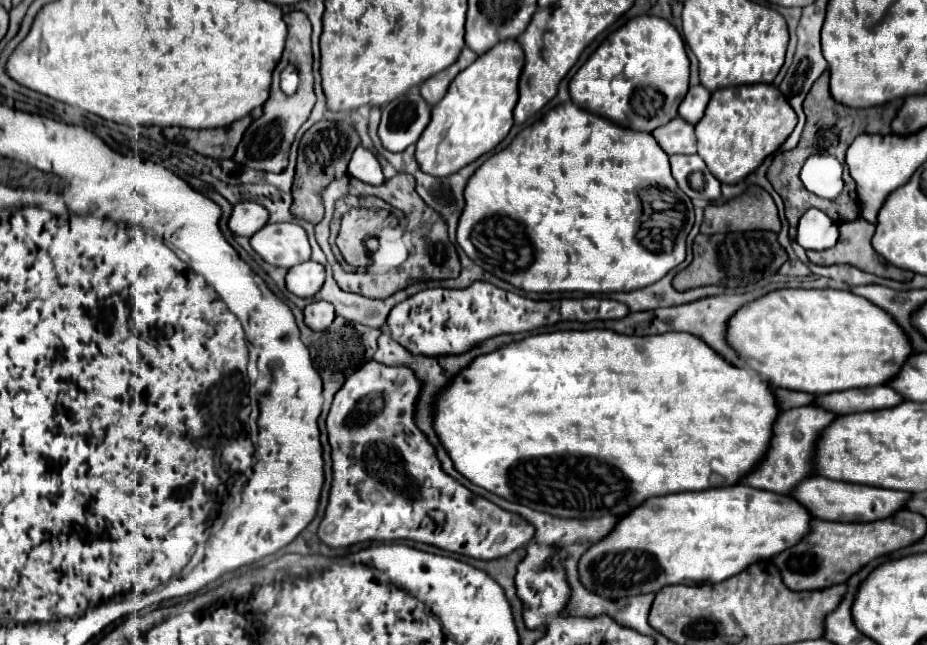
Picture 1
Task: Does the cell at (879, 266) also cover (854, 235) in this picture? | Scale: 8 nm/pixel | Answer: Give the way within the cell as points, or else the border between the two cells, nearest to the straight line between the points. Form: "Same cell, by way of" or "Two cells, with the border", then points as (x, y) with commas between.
Same cell, by way of (863, 252)

